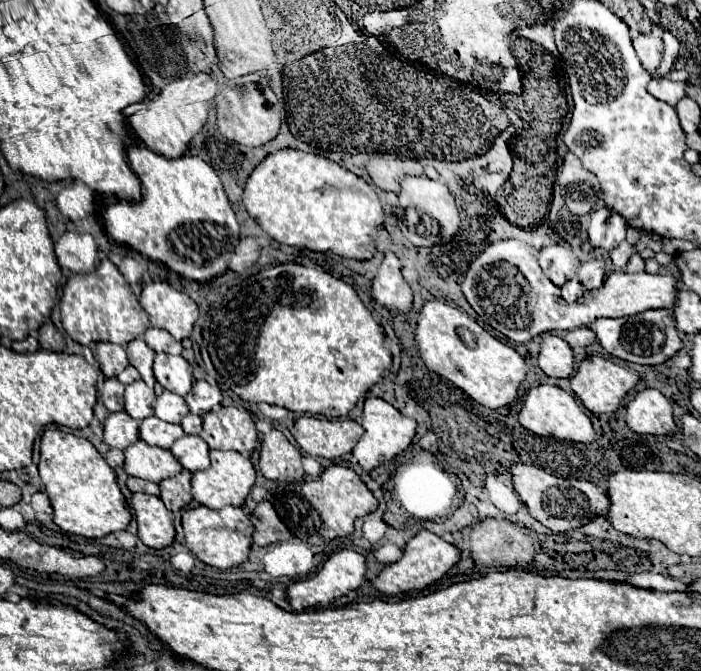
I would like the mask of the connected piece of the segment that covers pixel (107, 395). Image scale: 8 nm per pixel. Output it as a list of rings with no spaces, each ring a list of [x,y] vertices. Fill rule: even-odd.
[[[106,379],[102,389],[102,401],[108,411],[122,411],[124,409],[124,385],[118,379]]]

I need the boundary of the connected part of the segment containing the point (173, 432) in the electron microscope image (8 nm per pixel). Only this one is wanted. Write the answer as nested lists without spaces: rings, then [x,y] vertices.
[[[154,415],[140,421],[140,437],[150,445],[170,449],[170,445],[182,435],[184,435],[184,431],[180,429],[180,425],[166,423]]]

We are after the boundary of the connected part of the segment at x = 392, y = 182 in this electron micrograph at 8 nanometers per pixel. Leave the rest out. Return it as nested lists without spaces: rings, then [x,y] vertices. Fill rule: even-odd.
[[[376,155],[370,163],[368,163],[368,173],[372,177],[372,181],[384,189],[384,191],[392,191],[398,193],[400,191],[400,181],[402,177],[414,173],[420,175],[422,173],[422,165],[418,161],[406,159],[402,161],[396,155]]]

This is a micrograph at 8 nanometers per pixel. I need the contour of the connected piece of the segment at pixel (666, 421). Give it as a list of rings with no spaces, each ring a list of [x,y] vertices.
[[[644,389],[628,403],[626,423],[636,433],[674,435],[678,431],[672,405],[658,389]]]

